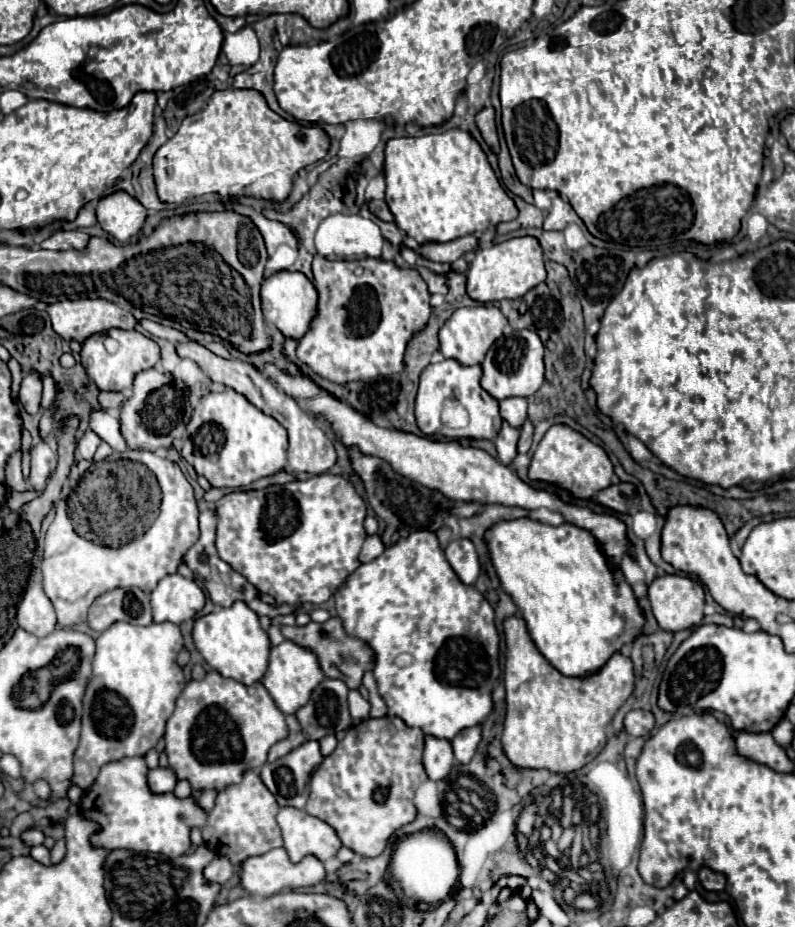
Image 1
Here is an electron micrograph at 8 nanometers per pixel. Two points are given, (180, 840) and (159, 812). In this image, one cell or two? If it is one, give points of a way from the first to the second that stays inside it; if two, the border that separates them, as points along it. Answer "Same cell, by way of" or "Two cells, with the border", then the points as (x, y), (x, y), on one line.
Same cell, by way of (177, 837), (168, 821)

